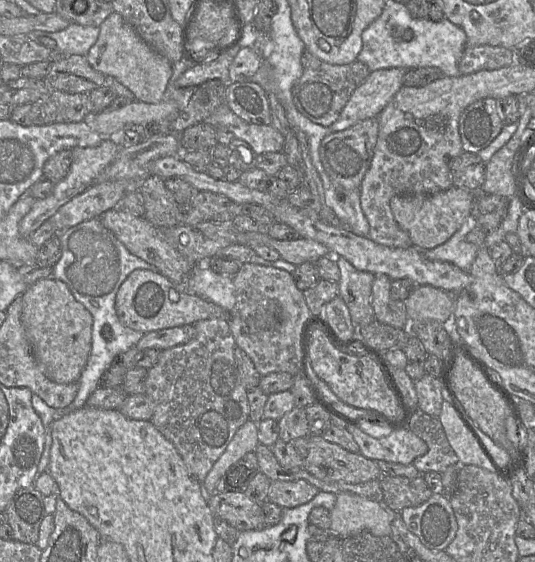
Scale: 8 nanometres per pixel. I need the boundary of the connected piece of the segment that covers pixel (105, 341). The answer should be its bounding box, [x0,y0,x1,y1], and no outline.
[51,217,159,420]

